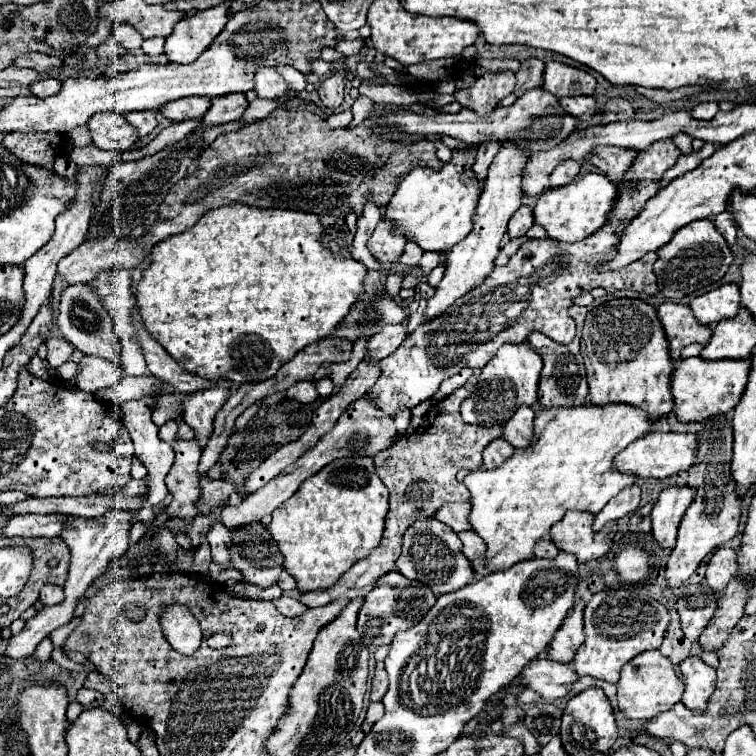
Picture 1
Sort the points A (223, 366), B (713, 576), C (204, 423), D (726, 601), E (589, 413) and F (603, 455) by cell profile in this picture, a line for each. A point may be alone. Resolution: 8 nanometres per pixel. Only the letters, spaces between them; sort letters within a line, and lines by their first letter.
A
B
C
D
E F

